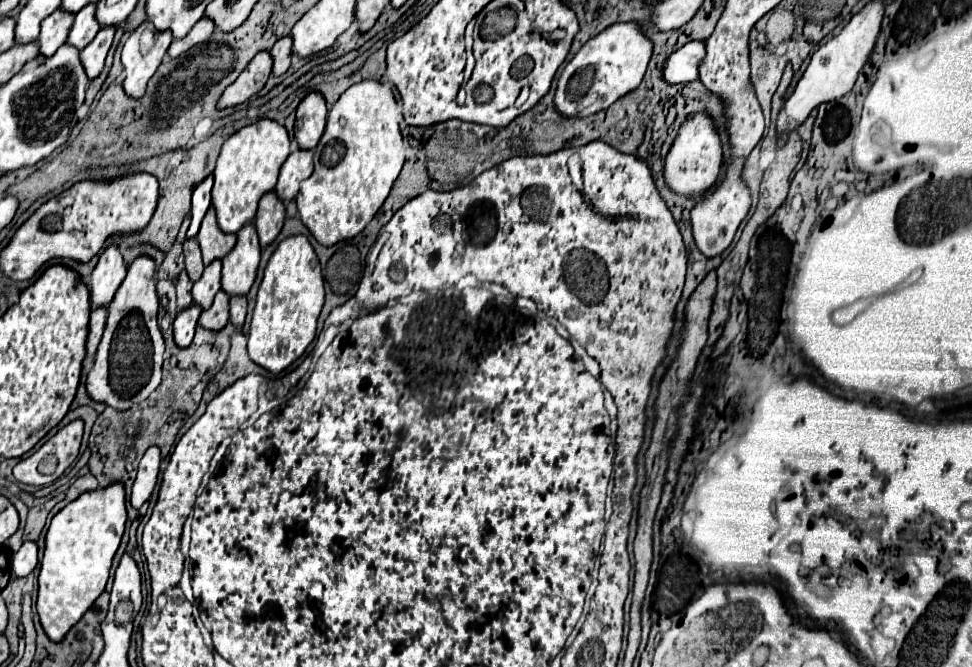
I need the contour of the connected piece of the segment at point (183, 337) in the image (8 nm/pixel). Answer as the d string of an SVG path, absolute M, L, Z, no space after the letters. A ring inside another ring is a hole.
M191 304L189 308L183 308L175 322L173 322L173 330L175 330L175 344L185 348L191 344L193 340L193 334L195 334L195 326L197 326L197 320L199 320L199 314L201 314L201 306L195 306Z

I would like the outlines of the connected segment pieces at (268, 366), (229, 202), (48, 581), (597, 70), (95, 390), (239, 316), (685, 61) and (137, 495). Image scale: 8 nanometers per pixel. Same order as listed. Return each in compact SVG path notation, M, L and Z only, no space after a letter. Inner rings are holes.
M297 234L279 242L271 254L263 282L257 292L257 302L249 330L249 356L255 364L269 372L281 372L295 362L315 338L317 318L323 308L325 280L321 274L319 258L309 244L307 236Z
M261 118L259 122L237 130L225 140L213 172L215 184L211 192L221 230L237 234L237 230L241 230L245 222L251 222L255 218L259 198L275 188L279 168L287 156L289 156L287 128L269 118Z
M119 480L105 488L81 494L77 500L69 502L53 516L41 558L37 598L39 620L51 640L63 640L69 628L105 590L111 560L121 544L125 520L125 484Z
M615 22L593 36L565 66L555 94L555 106L565 116L591 116L609 108L617 98L635 90L653 56L653 42L643 34L639 22Z
M139 256L129 266L125 280L121 282L113 302L109 304L107 326L97 348L95 366L87 376L87 392L93 400L105 402L115 410L129 410L135 404L147 400L147 396L161 382L163 364L163 336L157 326L159 296L155 290L155 260L151 256Z
M231 296L229 306L231 306L231 322L235 326L243 326L243 320L247 314L247 298L245 296Z
M691 40L683 48L675 50L665 62L665 80L671 84L693 82L699 78L699 64L705 58L705 42Z
M151 446L139 462L137 478L131 490L131 504L135 508L141 508L141 504L149 500L149 496L153 494L159 476L159 464L161 464L161 450L157 446Z

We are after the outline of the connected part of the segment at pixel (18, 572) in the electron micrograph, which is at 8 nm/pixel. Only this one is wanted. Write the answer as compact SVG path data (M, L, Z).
M25 540L23 546L19 548L19 552L13 556L11 560L11 572L15 576L29 576L29 572L37 566L37 554L39 554L39 546L35 540Z

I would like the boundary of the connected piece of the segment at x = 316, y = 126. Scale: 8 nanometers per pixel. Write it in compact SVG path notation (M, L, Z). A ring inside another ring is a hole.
M321 92L307 94L301 104L297 106L297 120L295 120L295 138L299 140L301 148L315 148L327 120L327 104Z

